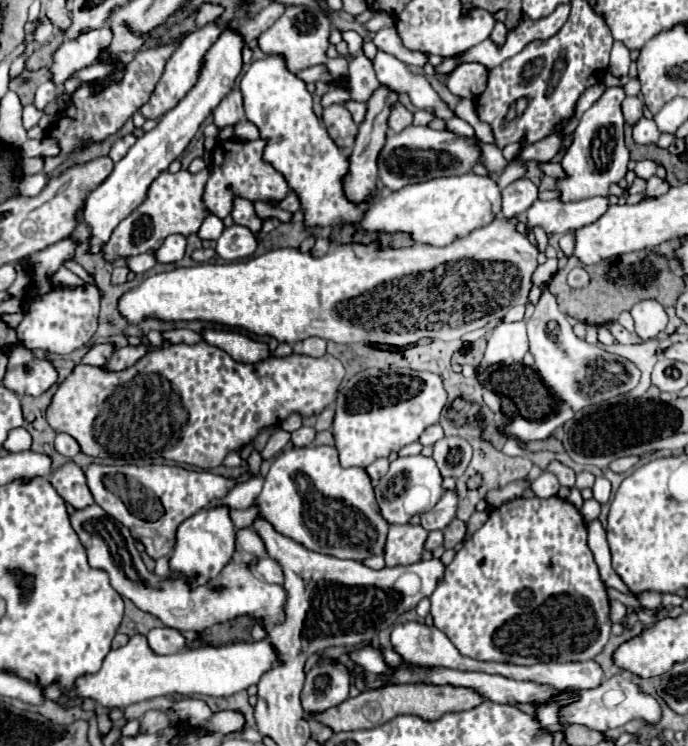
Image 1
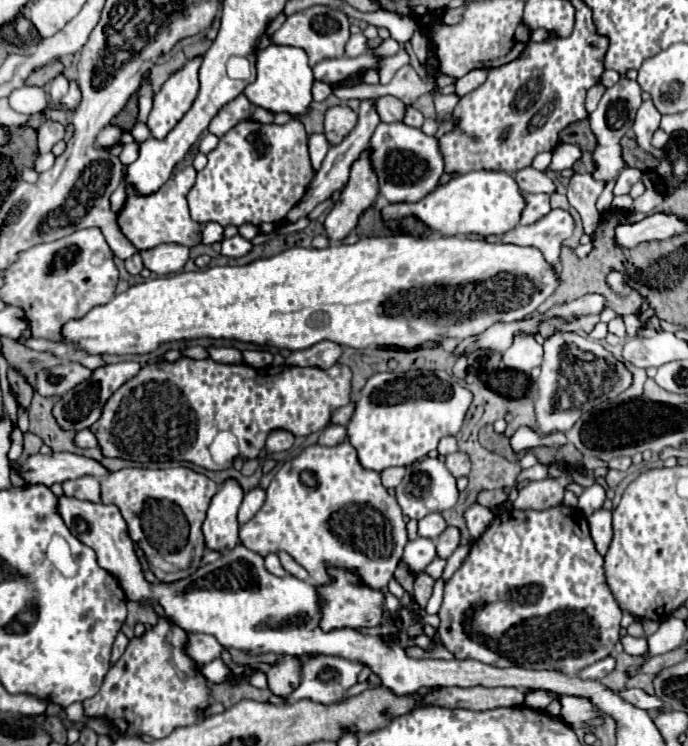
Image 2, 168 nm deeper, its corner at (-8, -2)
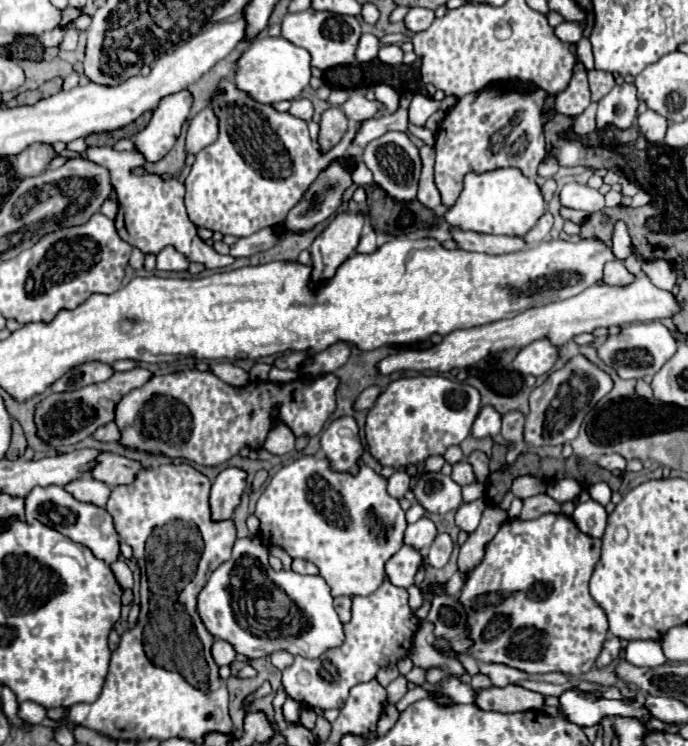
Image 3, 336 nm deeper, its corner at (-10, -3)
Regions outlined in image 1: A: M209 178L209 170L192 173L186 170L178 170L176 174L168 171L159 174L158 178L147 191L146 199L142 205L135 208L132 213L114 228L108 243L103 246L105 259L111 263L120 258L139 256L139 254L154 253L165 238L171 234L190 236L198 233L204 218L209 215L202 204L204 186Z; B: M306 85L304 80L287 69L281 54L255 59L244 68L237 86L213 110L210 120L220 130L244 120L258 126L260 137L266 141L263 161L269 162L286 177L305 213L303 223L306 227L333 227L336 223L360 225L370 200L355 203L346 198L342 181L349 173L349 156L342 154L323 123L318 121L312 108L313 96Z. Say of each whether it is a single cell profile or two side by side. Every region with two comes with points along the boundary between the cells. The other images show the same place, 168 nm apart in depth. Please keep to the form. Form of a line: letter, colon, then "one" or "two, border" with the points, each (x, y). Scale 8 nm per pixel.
A: one
B: two, border (237, 85), (241, 94), (244, 115), (247, 119)

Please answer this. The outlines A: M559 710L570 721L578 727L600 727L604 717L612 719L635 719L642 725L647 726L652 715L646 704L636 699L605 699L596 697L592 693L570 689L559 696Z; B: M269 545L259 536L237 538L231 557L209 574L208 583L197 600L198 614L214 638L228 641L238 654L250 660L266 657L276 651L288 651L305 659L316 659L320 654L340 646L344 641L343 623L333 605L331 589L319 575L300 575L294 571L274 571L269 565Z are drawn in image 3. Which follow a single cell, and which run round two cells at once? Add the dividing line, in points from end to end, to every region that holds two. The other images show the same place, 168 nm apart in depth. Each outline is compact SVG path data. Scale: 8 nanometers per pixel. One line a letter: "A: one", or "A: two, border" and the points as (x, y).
A: one
B: one

